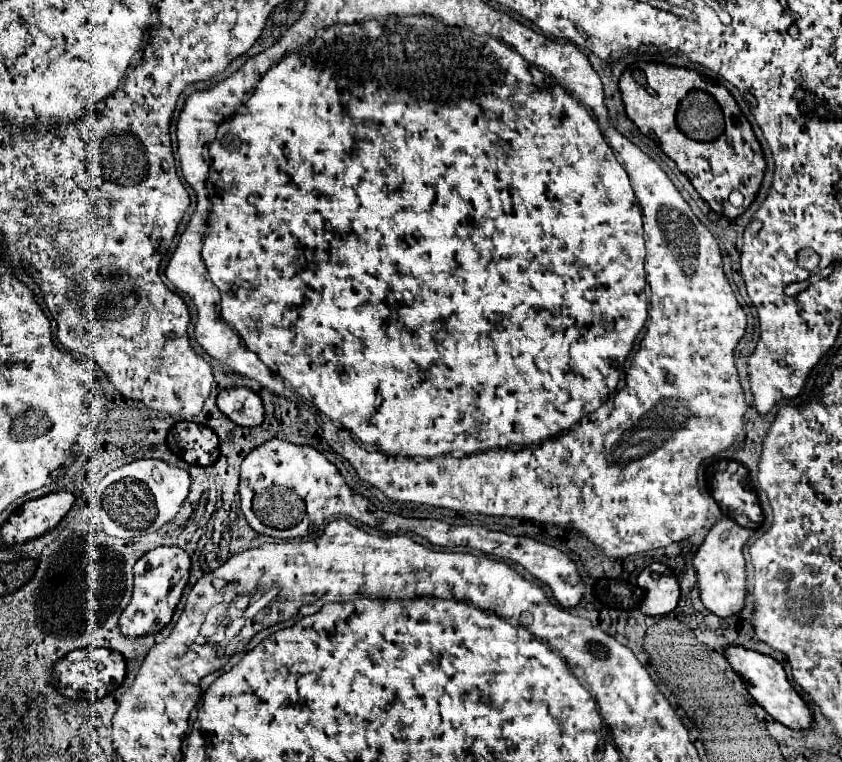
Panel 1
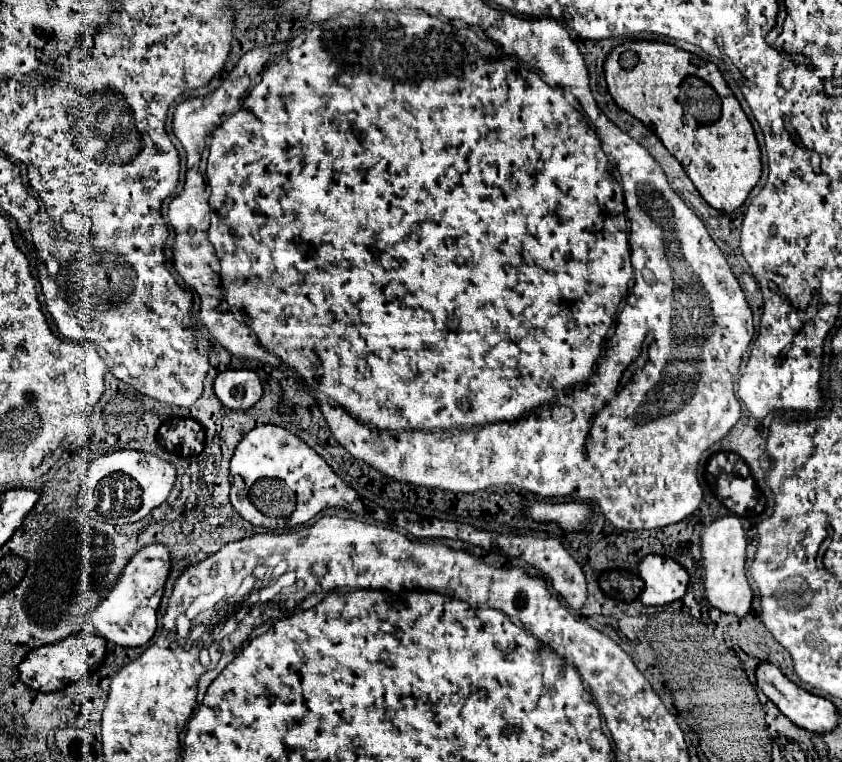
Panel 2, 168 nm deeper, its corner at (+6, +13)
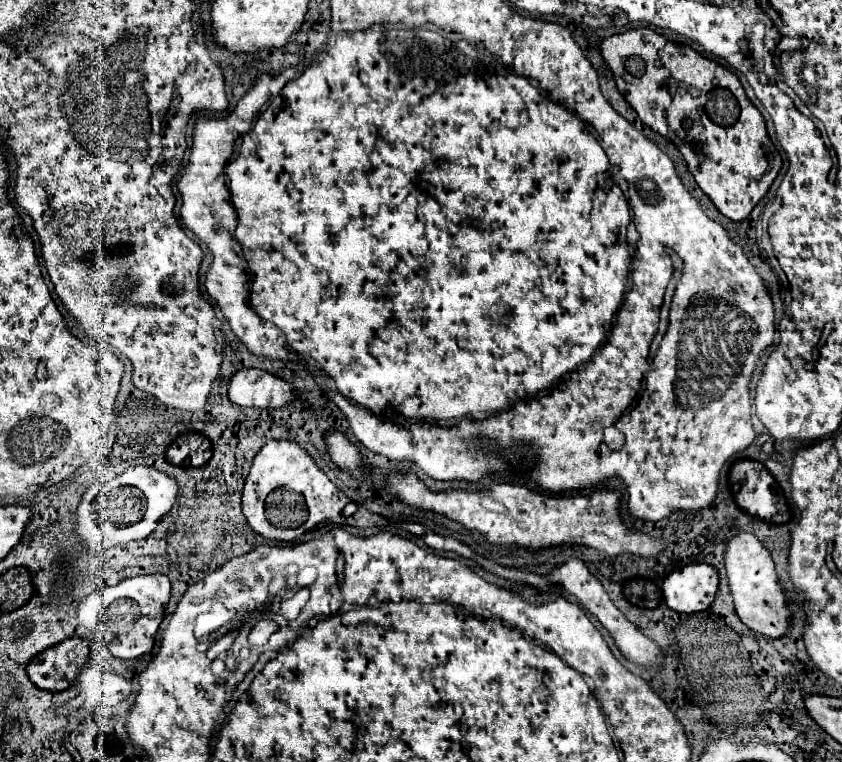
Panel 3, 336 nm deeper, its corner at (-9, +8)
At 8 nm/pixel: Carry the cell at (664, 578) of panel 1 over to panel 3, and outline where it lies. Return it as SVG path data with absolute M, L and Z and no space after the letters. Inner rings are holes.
M694 563L664 577L662 593L672 611L698 613L712 605L718 591L718 573L712 565Z

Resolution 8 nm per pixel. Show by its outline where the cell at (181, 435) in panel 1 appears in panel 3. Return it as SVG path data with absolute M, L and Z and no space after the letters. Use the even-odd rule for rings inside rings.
M182 433L166 451L166 459L182 467L202 467L212 457L212 443L202 433Z

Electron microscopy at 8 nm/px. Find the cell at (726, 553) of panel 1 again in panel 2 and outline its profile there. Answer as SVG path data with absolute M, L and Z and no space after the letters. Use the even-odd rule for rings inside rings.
M723 516L709 524L701 536L703 548L703 568L705 568L705 592L707 600L725 614L735 614L739 618L747 616L753 602L753 590L745 576L745 530L737 516Z

